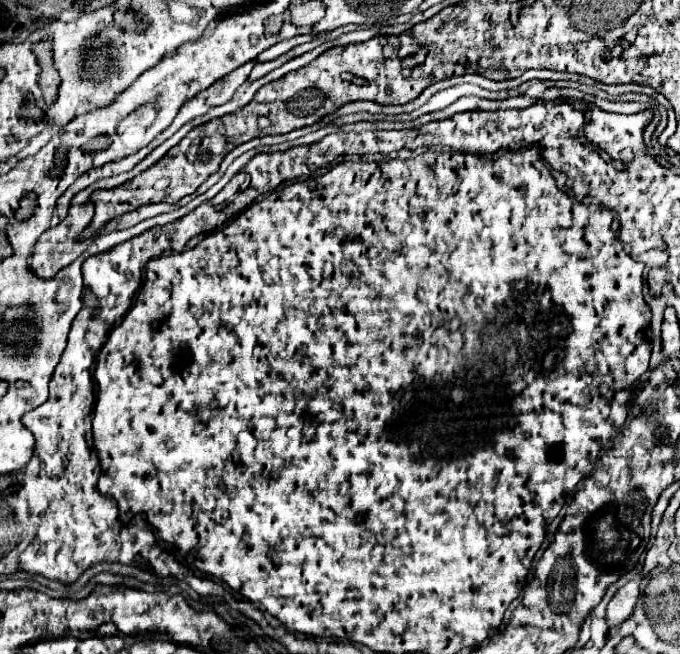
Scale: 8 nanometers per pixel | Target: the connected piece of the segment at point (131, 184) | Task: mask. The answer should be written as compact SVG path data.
M154 164L154 166L148 168L146 172L138 174L136 178L132 178L132 180L128 180L128 182L124 182L124 184L112 188L112 190L98 190L98 192L94 192L94 196L92 196L90 200L92 200L94 206L96 206L96 214L94 214L94 218L92 218L92 222L90 222L90 228L86 228L86 232L82 232L82 238L94 236L110 218L116 218L116 216L120 216L120 214L126 214L126 212L130 212L130 210L136 210L136 208L142 206L142 204L152 204L152 202L176 204L180 198L184 198L184 196L196 192L194 188L190 188L190 190L170 190L170 188L156 190L156 182L158 182L158 178L160 178L158 168L160 168L160 166Z

